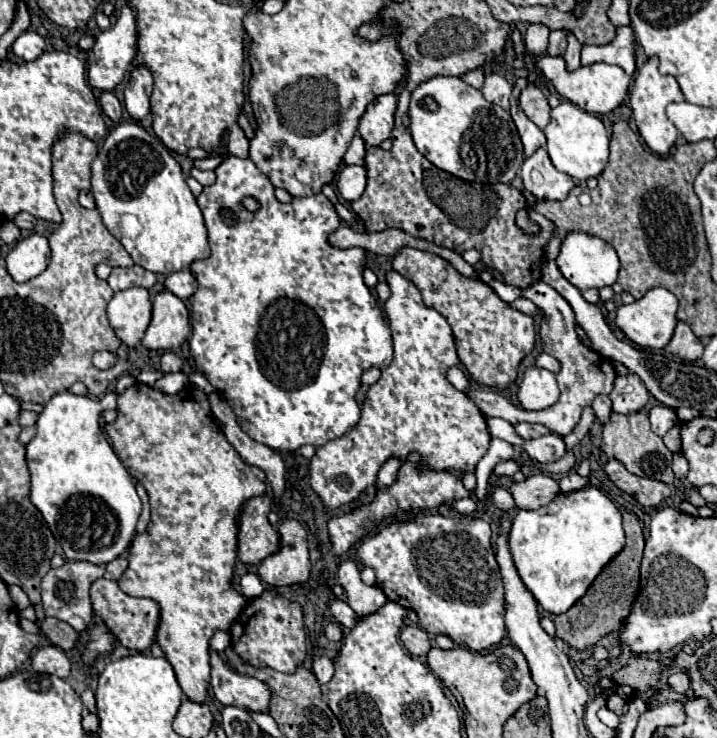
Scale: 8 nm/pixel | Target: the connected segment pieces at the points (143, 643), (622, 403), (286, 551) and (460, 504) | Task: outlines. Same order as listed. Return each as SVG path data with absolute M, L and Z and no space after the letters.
M98 579L92 583L92 607L94 613L100 619L108 619L108 627L114 631L114 635L118 637L118 641L130 649L130 651L138 651L138 653L148 653L150 645L156 641L156 629L160 623L160 607L156 601L152 599L136 599L126 595L116 581L108 581L108 579Z
M630 373L626 377L616 377L610 399L614 413L636 413L648 403L648 389L638 375Z
M286 519L278 525L278 533L280 549L262 561L258 569L260 579L272 587L308 581L310 559L304 527L294 519Z
M458 499L458 501L454 501L452 503L452 509L456 511L456 513L460 513L460 515L470 515L470 513L474 513L474 509L476 509L476 503L474 503L474 499Z

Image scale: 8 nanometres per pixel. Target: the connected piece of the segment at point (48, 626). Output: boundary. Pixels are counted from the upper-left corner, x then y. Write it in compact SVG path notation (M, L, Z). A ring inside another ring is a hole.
M46 617L44 621L36 621L36 623L38 623L38 627L42 629L42 633L44 633L56 647L60 647L60 649L64 649L64 651L72 649L72 647L76 645L76 641L78 641L78 633L76 633L68 623L64 623L64 621L58 621L58 619L54 619L54 617Z

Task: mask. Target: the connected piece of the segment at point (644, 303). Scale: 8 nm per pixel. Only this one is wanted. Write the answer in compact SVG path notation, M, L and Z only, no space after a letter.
M656 287L656 289L650 289L642 299L634 301L632 305L618 307L618 311L616 311L616 325L636 345L640 345L644 349L662 349L672 339L674 327L678 323L676 321L676 309L678 309L676 295L670 293L664 287Z

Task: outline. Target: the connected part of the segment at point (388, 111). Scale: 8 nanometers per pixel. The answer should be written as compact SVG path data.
M394 93L382 95L366 107L366 113L360 119L358 133L366 145L380 145L390 139L394 129L394 111L398 97Z

